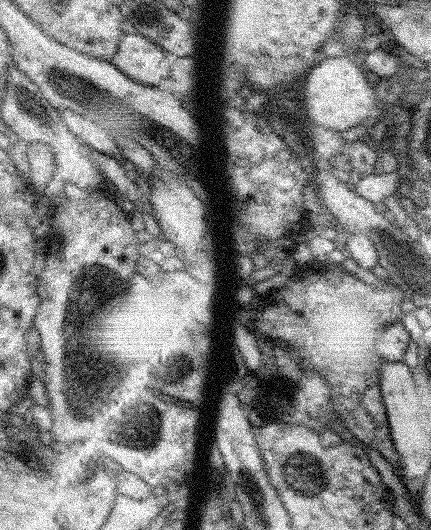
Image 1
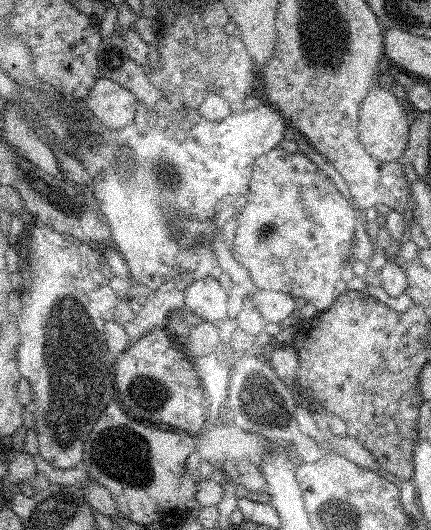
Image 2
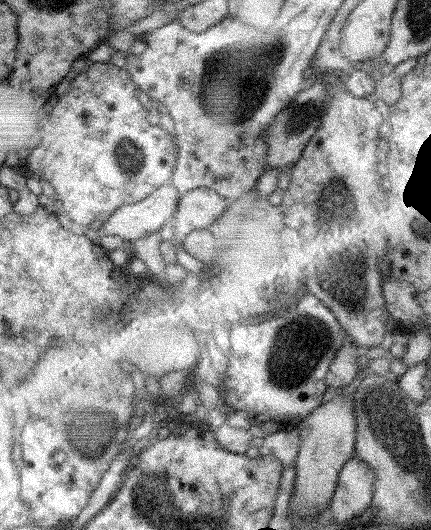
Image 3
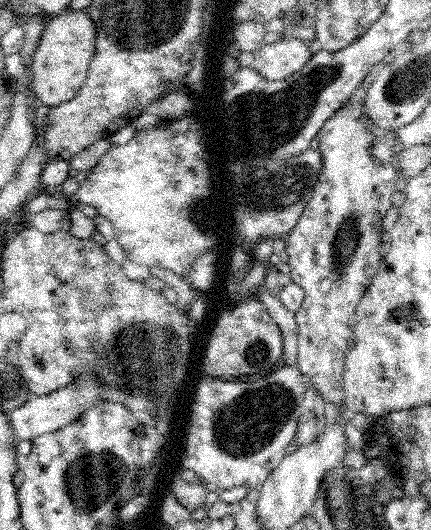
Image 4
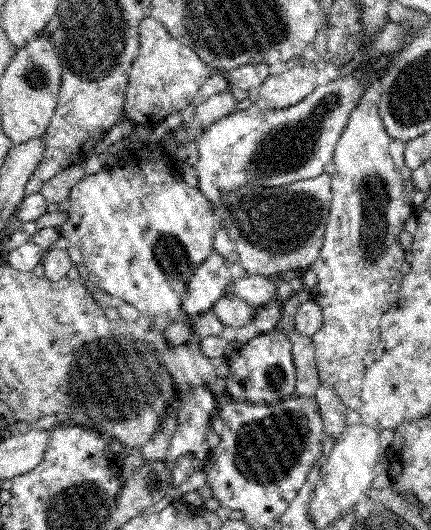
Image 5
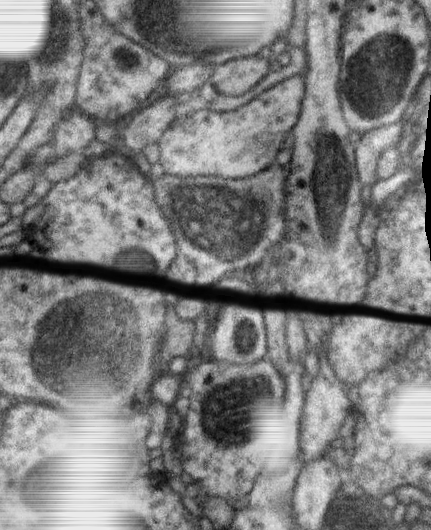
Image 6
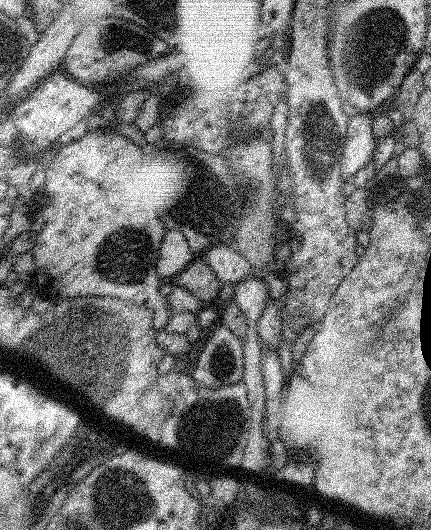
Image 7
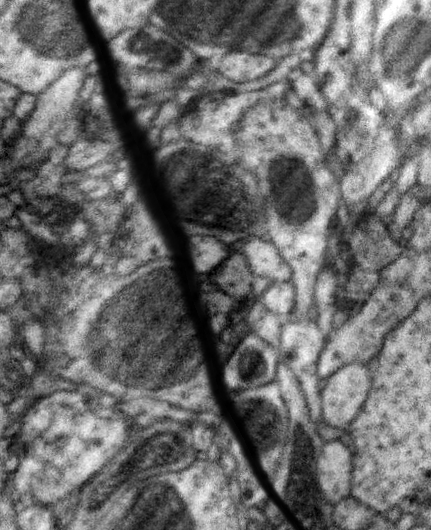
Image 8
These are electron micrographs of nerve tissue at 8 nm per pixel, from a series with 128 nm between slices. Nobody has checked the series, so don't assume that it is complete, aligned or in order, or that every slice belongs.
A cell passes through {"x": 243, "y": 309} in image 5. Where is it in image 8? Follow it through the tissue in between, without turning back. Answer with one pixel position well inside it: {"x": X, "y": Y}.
{"x": 232, "y": 277}

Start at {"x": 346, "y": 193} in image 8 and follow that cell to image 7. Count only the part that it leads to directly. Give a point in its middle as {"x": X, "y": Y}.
{"x": 359, "y": 145}

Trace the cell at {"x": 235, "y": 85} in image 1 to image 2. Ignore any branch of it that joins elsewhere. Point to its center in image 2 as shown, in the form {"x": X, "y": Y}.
{"x": 183, "y": 174}

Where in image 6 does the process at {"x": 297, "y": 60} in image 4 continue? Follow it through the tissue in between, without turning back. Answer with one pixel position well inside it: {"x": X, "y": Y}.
{"x": 235, "y": 77}

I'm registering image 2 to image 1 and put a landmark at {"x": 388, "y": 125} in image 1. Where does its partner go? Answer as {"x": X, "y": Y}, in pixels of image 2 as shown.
{"x": 414, "y": 162}

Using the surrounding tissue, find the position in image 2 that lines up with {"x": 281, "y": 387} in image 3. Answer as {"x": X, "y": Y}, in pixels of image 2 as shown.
{"x": 151, "y": 491}

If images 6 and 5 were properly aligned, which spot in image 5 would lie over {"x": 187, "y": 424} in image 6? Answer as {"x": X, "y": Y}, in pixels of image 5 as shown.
{"x": 215, "y": 453}

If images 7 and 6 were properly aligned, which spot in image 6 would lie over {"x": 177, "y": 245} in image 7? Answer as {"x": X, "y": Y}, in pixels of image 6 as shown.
{"x": 184, "y": 272}

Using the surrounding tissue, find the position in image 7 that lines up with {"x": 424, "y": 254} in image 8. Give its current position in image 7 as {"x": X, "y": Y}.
{"x": 380, "y": 261}

